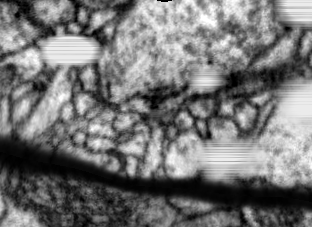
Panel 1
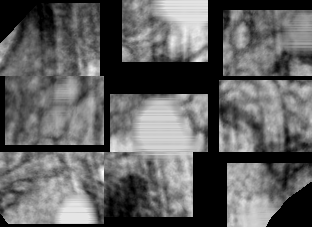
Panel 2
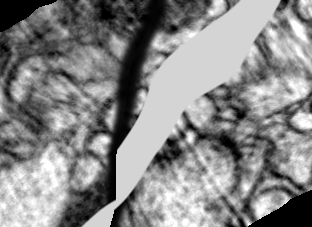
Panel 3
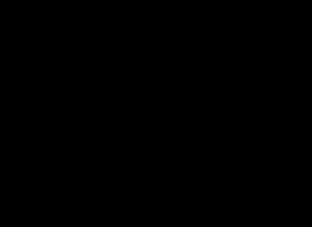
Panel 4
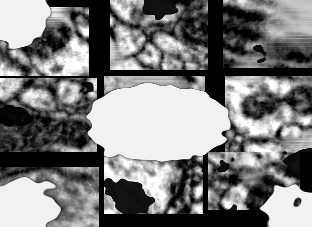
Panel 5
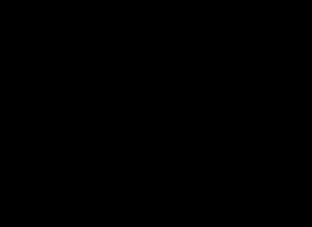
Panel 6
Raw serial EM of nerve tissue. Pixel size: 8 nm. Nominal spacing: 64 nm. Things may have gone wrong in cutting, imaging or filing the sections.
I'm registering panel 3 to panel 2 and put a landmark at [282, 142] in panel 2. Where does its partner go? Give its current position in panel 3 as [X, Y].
[259, 170]

